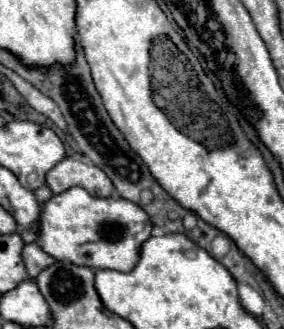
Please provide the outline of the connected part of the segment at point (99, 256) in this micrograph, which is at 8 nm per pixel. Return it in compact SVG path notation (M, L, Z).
M72 187L54 195L42 209L38 245L58 261L72 265L86 265L90 269L114 269L128 273L140 259L142 243L152 233L148 213L120 197L92 197L82 187Z

